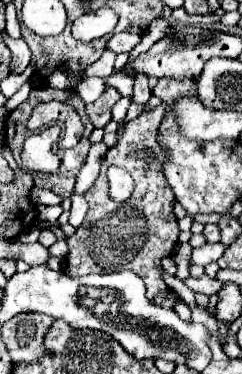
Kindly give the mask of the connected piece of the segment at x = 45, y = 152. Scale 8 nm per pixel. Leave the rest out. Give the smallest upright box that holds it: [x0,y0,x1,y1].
[22,125,61,172]

